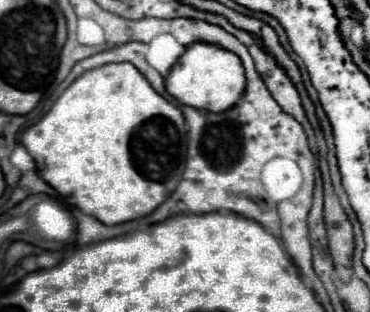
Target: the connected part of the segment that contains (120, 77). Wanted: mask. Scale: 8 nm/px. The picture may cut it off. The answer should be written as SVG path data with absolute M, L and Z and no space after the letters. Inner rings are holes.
M106 64L78 76L50 112L22 134L22 146L36 160L38 174L70 206L112 226L152 214L176 188L186 162L186 124L182 112L164 100L130 64Z

